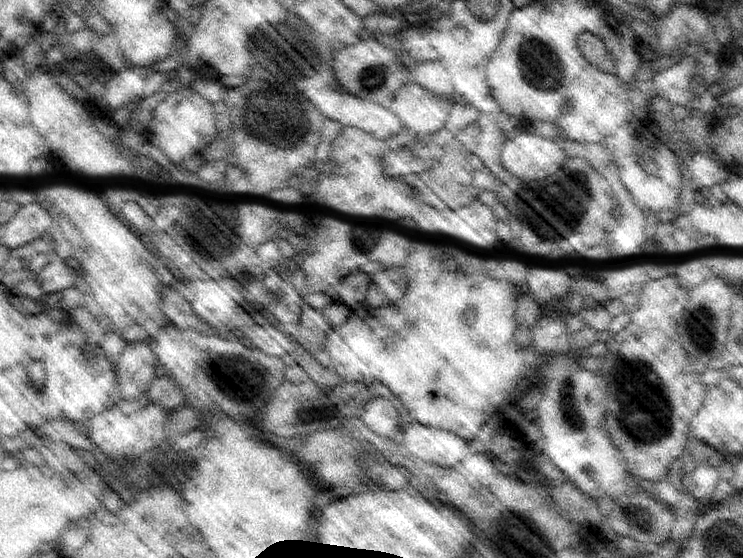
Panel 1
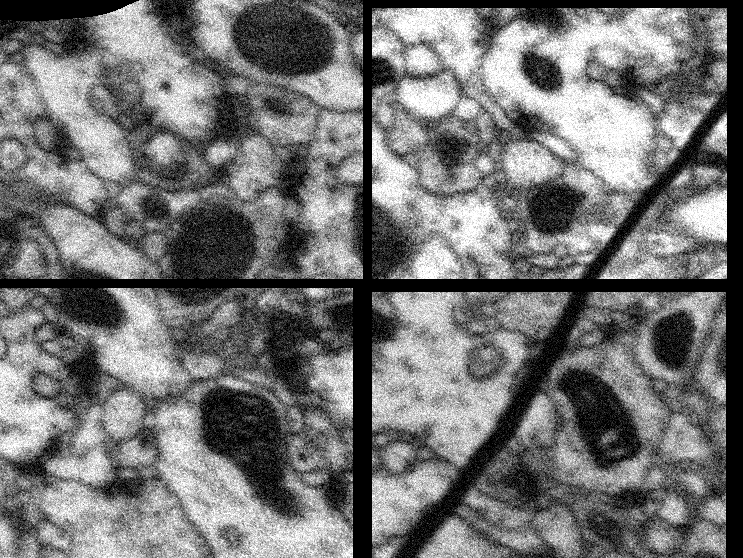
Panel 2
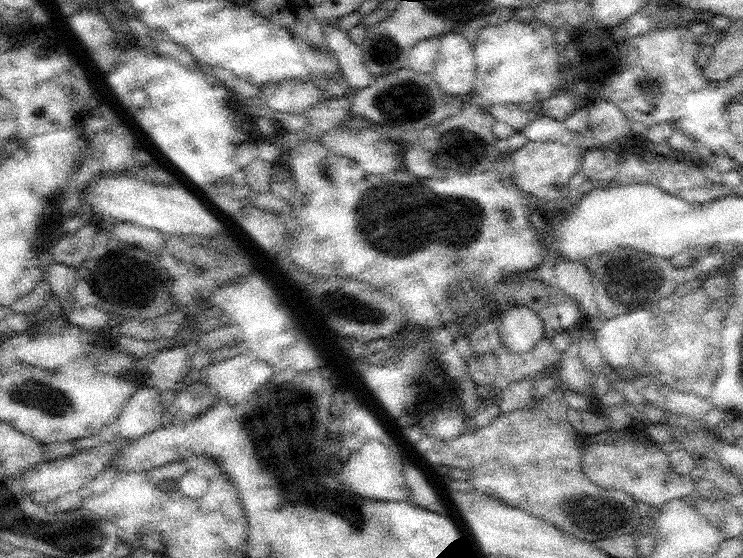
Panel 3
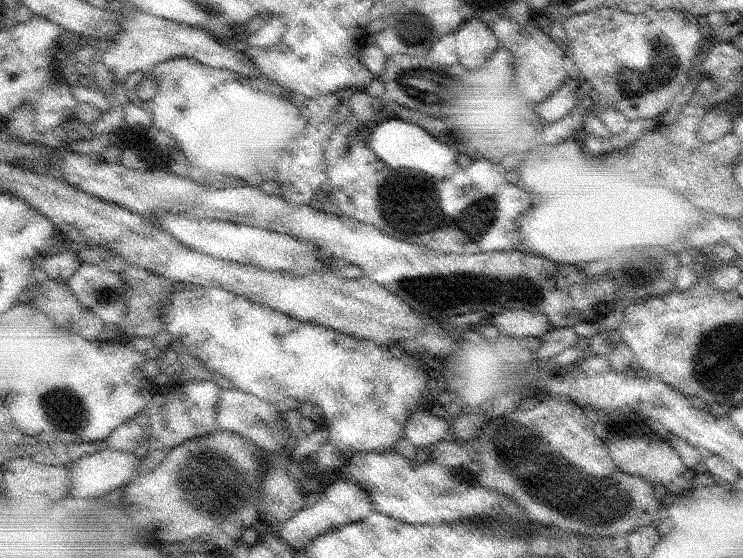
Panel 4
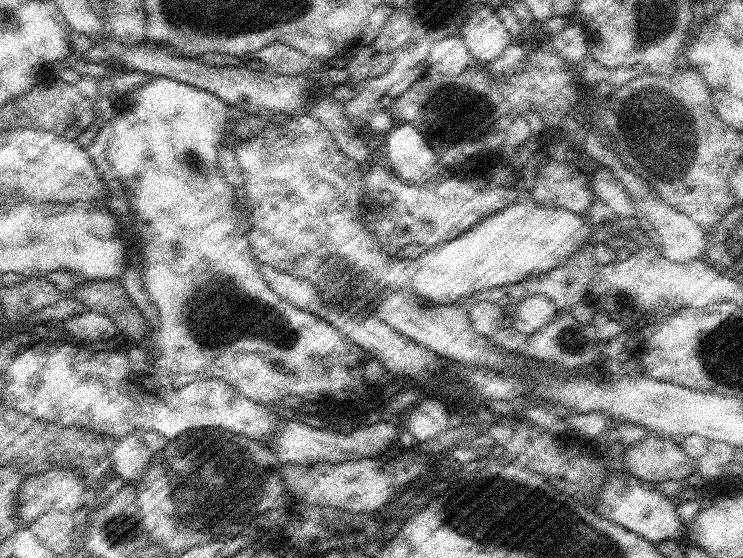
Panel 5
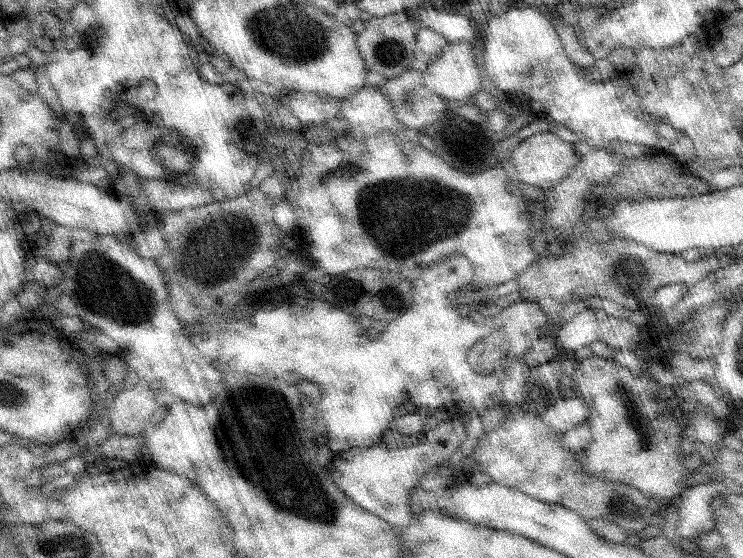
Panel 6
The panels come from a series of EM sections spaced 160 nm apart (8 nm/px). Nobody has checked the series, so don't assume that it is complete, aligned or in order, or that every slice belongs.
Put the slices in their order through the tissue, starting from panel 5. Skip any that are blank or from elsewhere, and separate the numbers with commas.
5, 4, 3, 6, 2, 1

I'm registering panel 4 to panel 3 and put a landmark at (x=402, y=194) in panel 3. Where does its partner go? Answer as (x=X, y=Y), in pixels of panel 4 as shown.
(x=412, y=187)

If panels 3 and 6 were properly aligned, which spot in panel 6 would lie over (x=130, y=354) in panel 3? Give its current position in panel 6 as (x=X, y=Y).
(x=116, y=364)

